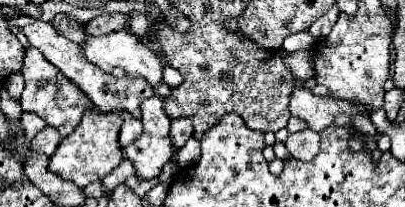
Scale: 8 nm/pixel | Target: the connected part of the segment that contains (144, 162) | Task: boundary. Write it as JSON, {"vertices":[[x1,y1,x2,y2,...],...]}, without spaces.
{"vertices":[[151,96,143,100,143,134,125,146,125,158,135,166,139,180,149,180,161,174,161,168,173,158,175,148,169,138,171,120,163,112,163,98]]}

